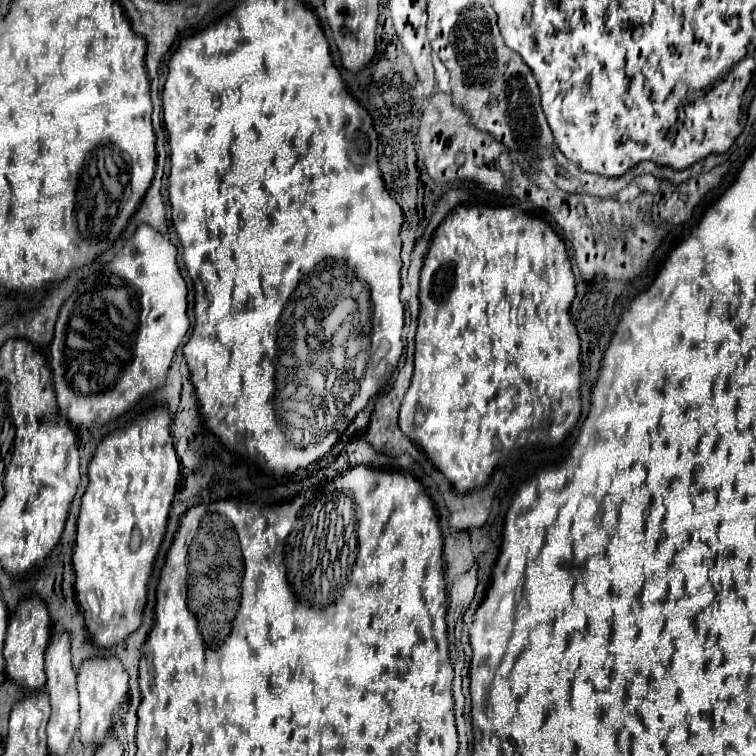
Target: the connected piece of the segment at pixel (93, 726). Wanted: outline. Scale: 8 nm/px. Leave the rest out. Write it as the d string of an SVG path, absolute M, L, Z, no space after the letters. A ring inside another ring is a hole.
M88 658L78 668L76 678L80 692L80 740L96 748L112 728L114 714L128 694L128 672L118 658Z

